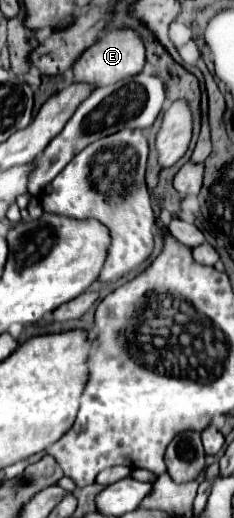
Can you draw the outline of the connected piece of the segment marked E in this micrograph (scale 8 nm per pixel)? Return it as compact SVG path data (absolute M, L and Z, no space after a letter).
M114 27L114 29L106 31L90 49L86 49L82 53L82 57L74 63L74 67L72 67L74 81L88 81L88 83L94 83L96 87L110 85L124 77L132 77L132 75L140 73L144 67L144 59L146 59L144 41L140 39L140 35L126 27Z

